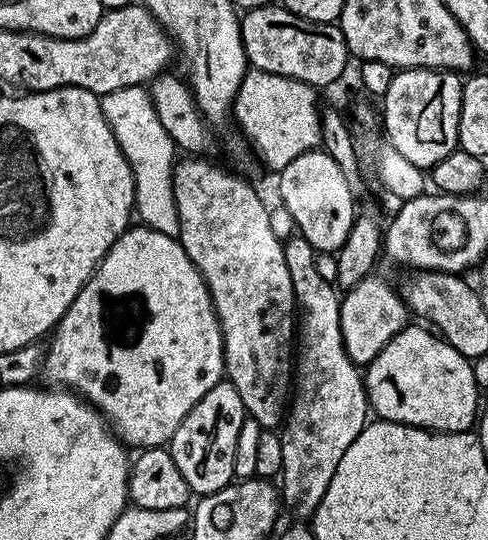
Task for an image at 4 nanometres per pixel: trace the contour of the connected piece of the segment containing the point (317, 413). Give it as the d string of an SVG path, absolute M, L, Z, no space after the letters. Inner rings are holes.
M302 235L293 238L285 240L284 261L288 261L300 316L300 346L296 351L296 390L280 431L284 445L280 499L283 504L291 503L296 514L310 517L328 493L340 457L366 426L368 404L363 372L348 357L340 333L339 288L320 275L314 246Z

